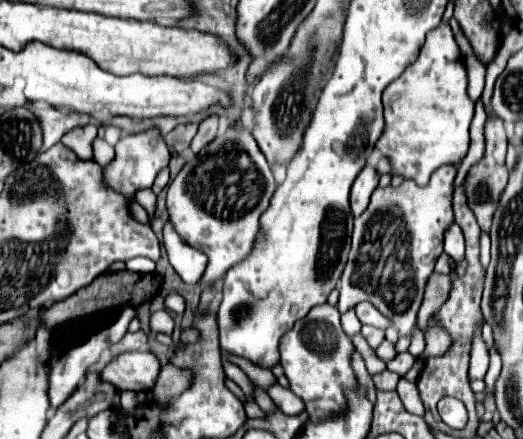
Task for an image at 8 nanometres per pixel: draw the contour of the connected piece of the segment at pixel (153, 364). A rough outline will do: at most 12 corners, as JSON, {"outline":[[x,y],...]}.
{"outline":[[123,352],[101,368],[119,390],[149,390],[159,374],[151,352]]}

